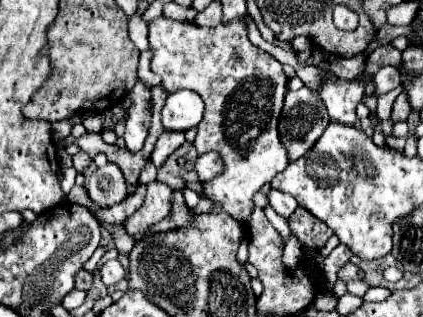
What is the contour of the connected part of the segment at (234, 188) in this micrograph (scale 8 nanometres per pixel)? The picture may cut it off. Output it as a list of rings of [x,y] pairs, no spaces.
[[[162,16],[150,24],[148,40],[154,50],[152,72],[162,78],[162,88],[168,94],[190,88],[204,98],[206,110],[198,124],[194,146],[198,154],[216,150],[224,160],[224,172],[204,182],[204,196],[220,204],[246,230],[252,196],[288,166],[288,152],[278,134],[282,100],[288,92],[282,64],[248,40],[248,28],[242,18],[216,28],[202,28]]]

